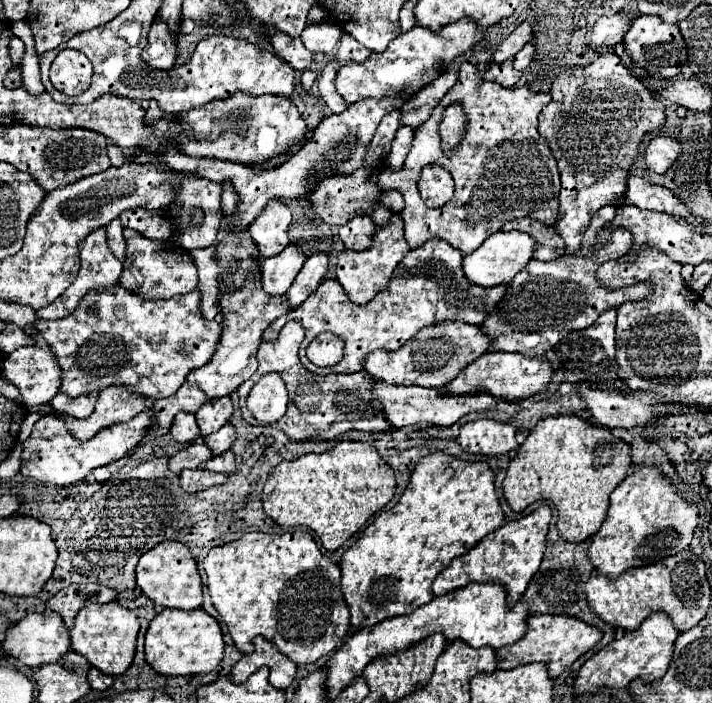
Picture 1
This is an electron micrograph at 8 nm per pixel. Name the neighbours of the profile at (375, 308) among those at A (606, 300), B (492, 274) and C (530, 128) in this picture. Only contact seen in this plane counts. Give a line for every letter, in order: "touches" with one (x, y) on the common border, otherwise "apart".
A: touches (497, 304)
B: touches (474, 282)
C: touches (440, 238)

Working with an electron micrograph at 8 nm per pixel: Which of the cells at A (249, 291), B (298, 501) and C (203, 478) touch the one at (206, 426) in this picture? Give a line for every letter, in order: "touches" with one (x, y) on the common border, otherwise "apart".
A: touches (219, 396)
B: apart
C: apart

